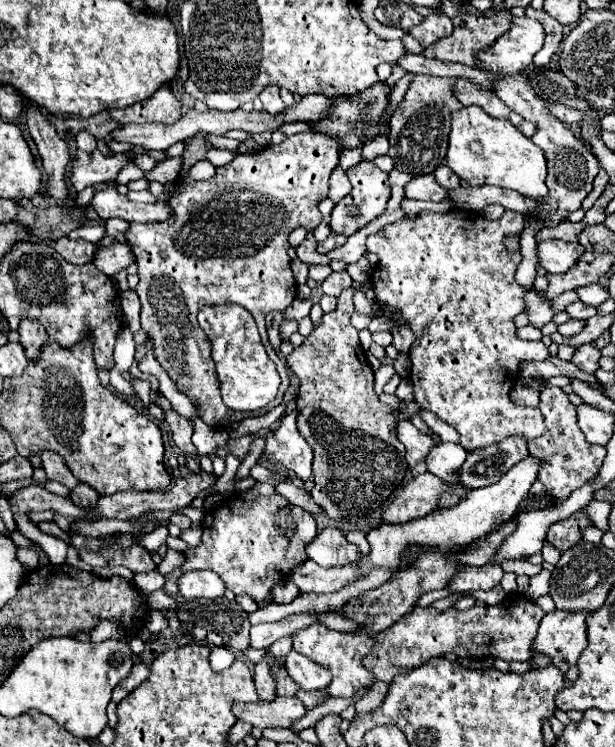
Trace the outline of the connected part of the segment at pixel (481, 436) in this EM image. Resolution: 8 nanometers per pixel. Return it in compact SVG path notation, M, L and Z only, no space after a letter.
M448 210L448 212L420 212L416 218L412 220L398 220L394 224L388 224L382 232L378 234L372 234L368 236L368 252L374 252L378 256L378 264L376 268L372 270L372 276L370 276L370 282L372 282L372 290L374 290L374 298L376 302L382 306L382 308L392 308L396 312L402 314L406 326L414 332L416 340L414 344L410 346L410 352L408 352L408 358L412 362L412 368L410 368L410 382L414 386L414 400L418 402L418 406L422 406L424 410L432 410L438 418L442 418L444 422L448 422L450 426L454 426L460 434L460 444L470 452L470 450L478 450L478 448L484 448L484 446L492 446L492 444L498 444L498 440L504 440L508 436L524 436L526 442L532 442L534 438L540 438L544 436L546 432L546 424L544 424L544 416L538 408L526 408L526 406L518 406L516 402L510 400L510 388L518 382L518 372L520 372L520 364L524 360L544 360L550 356L548 348L544 346L544 342L528 342L528 340L522 340L518 338L516 334L516 326L514 326L514 316L524 312L524 294L526 290L516 282L514 274L516 274L516 268L522 260L520 252L508 252L508 248L504 248L504 240L508 236L516 236L516 232L522 232L524 230L524 218L522 214L518 212L504 212L504 216L500 220L488 220L484 218L482 214L474 212L474 210Z

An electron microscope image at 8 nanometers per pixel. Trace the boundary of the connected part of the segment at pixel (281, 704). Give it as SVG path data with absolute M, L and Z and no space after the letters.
M276 696L272 702L236 702L232 704L232 712L236 718L264 730L266 726L272 728L288 728L292 720L304 716L306 708L298 698Z

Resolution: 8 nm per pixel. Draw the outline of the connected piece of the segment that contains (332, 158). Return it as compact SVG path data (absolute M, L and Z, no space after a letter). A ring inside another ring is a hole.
M316 132L294 134L288 136L284 142L270 144L258 152L238 154L230 164L220 166L214 178L196 182L186 178L184 170L188 170L194 162L204 158L204 134L196 134L186 142L188 148L182 154L184 158L182 176L176 180L176 186L180 190L178 196L170 200L174 216L166 222L130 224L130 230L126 232L126 240L132 244L138 264L138 276L140 276L140 282L136 286L136 294L140 296L142 302L140 324L146 336L154 344L154 356L164 368L164 372L172 378L178 392L196 400L196 414L204 420L204 424L216 428L222 424L236 424L248 416L266 414L270 408L278 406L284 398L284 392L290 382L288 368L286 362L278 358L278 354L268 342L266 314L274 310L280 312L286 310L286 306L290 306L292 300L296 298L296 280L292 278L290 258L288 258L288 248L290 248L288 236L292 230L300 226L312 232L322 222L318 204L328 198L328 188L330 188L328 178L330 172L338 166L340 148L334 140L330 140L330 136L324 134L316 134ZM214 304L240 304L242 308L246 308L254 316L266 352L278 368L278 374L282 378L278 398L272 404L268 404L262 412L236 412L222 402L216 366L210 354L210 340L208 336L204 336L204 330L198 326L196 320L200 308Z

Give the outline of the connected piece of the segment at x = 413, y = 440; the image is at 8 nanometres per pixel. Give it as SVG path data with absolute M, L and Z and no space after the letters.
M400 420L396 424L396 434L398 434L398 440L406 446L406 462L410 466L424 460L428 456L430 448L434 446L432 438L422 434L410 420Z

